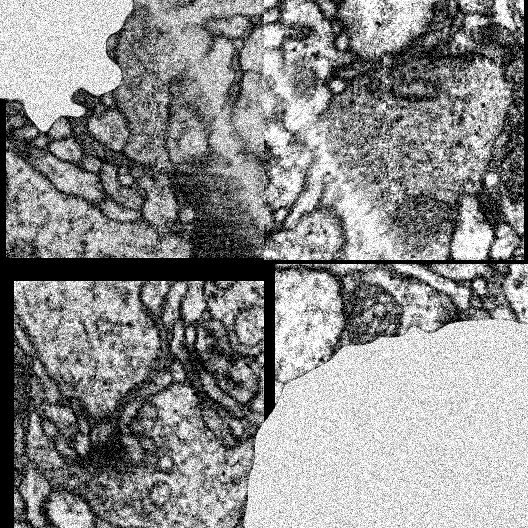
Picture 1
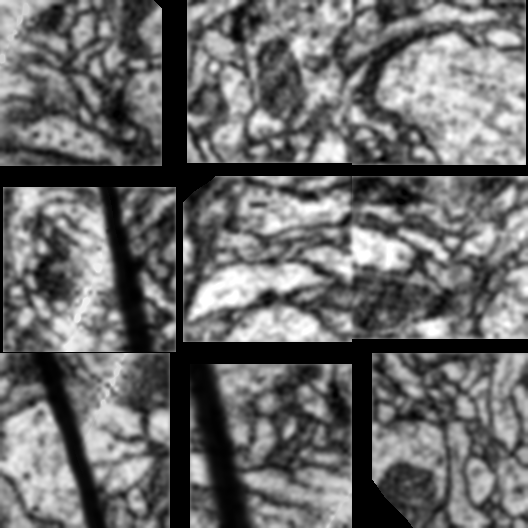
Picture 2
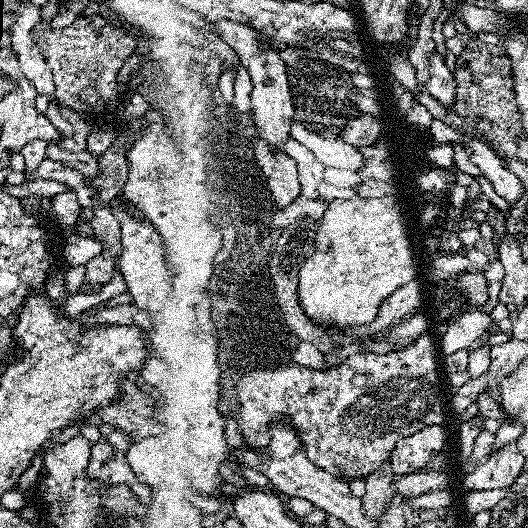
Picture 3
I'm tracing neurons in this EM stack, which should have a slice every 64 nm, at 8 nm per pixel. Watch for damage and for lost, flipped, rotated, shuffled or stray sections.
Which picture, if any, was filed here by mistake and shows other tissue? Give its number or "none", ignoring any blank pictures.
none

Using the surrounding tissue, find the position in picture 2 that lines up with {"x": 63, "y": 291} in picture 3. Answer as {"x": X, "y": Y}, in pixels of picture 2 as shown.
{"x": 322, "y": 406}

